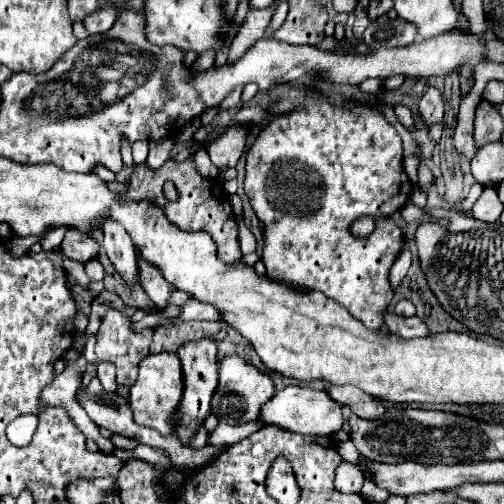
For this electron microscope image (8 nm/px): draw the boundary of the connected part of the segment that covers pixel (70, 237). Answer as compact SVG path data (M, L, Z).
M67 232L65 234L65 240L61 244L61 250L77 260L77 262L87 262L91 258L97 256L97 250L99 250L99 244L95 242L93 236L79 236L79 232Z

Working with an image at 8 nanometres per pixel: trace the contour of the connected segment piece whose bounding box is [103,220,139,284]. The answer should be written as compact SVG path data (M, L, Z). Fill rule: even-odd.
M107 220L107 224L103 224L103 232L105 232L105 252L109 256L109 260L113 262L113 266L121 272L121 276L133 284L137 280L137 254L135 254L135 246L131 244L131 236L127 236L127 230L121 228L121 224L115 224L115 220Z

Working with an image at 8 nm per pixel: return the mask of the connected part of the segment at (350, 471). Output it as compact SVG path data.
M341 462L337 468L337 478L335 478L335 488L339 488L339 492L353 492L357 494L363 486L363 474L361 468L349 462Z

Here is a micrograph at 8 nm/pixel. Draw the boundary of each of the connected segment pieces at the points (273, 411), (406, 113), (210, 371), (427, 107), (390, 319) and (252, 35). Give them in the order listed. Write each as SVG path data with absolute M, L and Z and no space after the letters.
M287 386L285 390L273 394L271 400L261 410L261 420L265 420L265 424L275 424L275 426L281 426L291 432L321 434L321 436L335 434L345 424L343 406L339 402L335 402L325 388L315 390L315 388L307 388L307 386Z
M403 104L395 106L395 114L397 114L399 122L405 126L405 130L409 130L411 134L417 130L417 126L415 126L415 114L413 114L413 110L409 106L403 106Z
M201 338L195 342L185 342L179 352L177 352L181 366L183 366L183 376L185 376L185 392L183 392L183 404L179 406L177 412L177 426L175 430L179 430L179 438L185 442L191 442L195 430L205 422L209 410L211 410L211 398L217 390L219 384L219 364L217 364L217 344L211 338Z
M431 86L421 102L419 102L419 114L423 116L425 124L435 124L435 122L441 122L443 120L443 108L445 108L445 98L441 94L441 90L437 90L435 86Z
M385 312L385 322L387 322L387 328L393 334L399 334L401 338L417 338L417 336L429 336L431 334L427 324L421 322L421 318L417 318L417 316L405 318L405 316Z
M263 8L263 10L251 10L251 12L247 12L247 16L245 16L245 20L241 24L239 36L233 40L233 46L231 46L227 62L235 62L237 54L241 54L241 50L253 46L259 38L263 38L265 28L271 22L275 10L277 8Z

